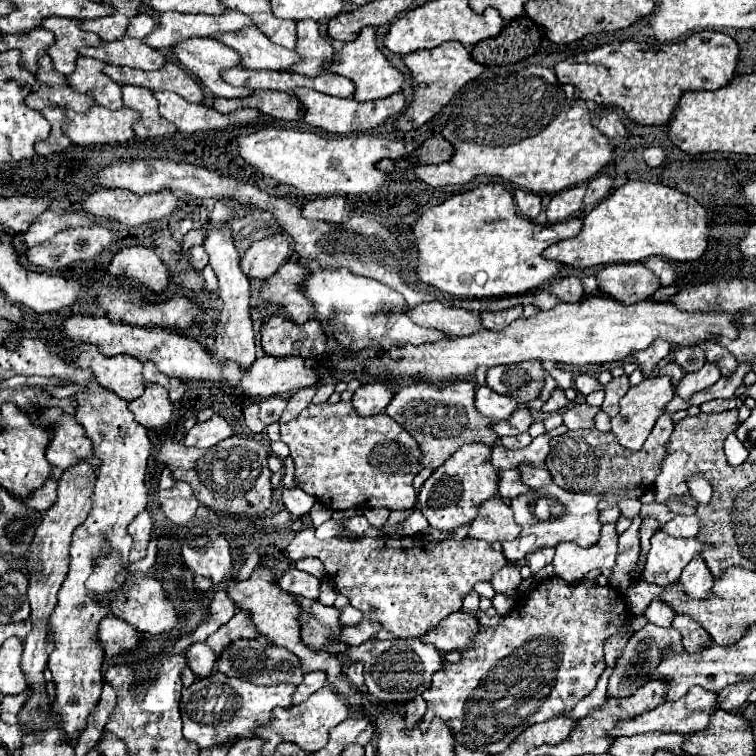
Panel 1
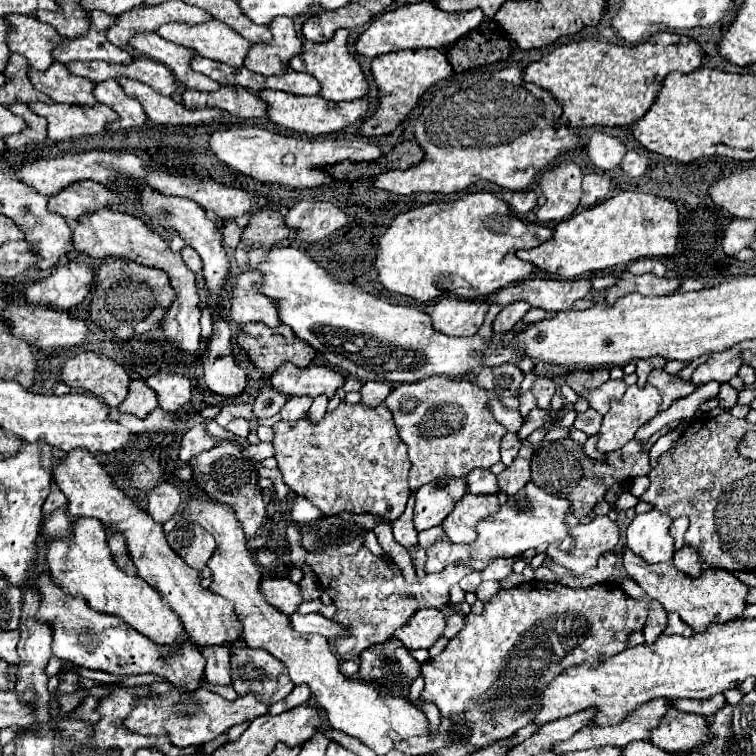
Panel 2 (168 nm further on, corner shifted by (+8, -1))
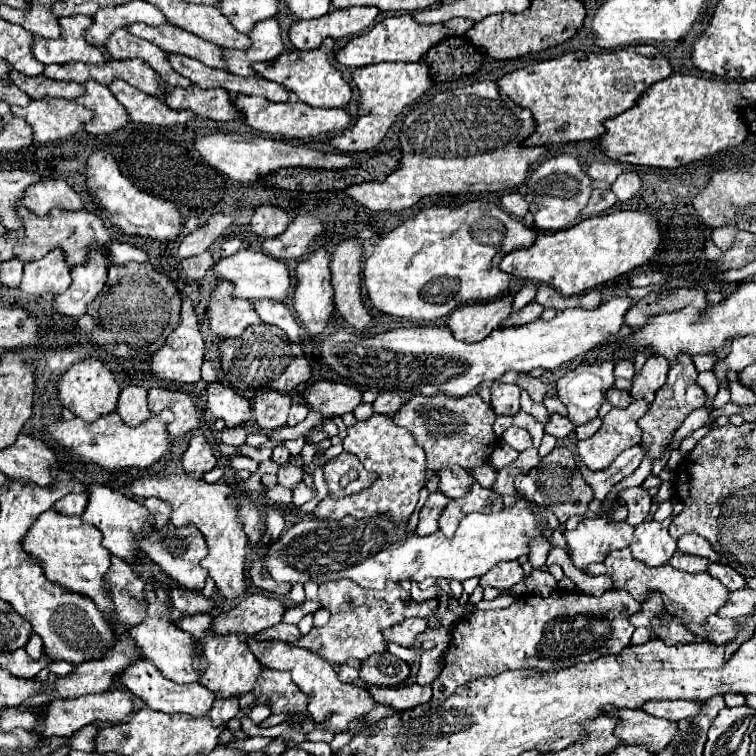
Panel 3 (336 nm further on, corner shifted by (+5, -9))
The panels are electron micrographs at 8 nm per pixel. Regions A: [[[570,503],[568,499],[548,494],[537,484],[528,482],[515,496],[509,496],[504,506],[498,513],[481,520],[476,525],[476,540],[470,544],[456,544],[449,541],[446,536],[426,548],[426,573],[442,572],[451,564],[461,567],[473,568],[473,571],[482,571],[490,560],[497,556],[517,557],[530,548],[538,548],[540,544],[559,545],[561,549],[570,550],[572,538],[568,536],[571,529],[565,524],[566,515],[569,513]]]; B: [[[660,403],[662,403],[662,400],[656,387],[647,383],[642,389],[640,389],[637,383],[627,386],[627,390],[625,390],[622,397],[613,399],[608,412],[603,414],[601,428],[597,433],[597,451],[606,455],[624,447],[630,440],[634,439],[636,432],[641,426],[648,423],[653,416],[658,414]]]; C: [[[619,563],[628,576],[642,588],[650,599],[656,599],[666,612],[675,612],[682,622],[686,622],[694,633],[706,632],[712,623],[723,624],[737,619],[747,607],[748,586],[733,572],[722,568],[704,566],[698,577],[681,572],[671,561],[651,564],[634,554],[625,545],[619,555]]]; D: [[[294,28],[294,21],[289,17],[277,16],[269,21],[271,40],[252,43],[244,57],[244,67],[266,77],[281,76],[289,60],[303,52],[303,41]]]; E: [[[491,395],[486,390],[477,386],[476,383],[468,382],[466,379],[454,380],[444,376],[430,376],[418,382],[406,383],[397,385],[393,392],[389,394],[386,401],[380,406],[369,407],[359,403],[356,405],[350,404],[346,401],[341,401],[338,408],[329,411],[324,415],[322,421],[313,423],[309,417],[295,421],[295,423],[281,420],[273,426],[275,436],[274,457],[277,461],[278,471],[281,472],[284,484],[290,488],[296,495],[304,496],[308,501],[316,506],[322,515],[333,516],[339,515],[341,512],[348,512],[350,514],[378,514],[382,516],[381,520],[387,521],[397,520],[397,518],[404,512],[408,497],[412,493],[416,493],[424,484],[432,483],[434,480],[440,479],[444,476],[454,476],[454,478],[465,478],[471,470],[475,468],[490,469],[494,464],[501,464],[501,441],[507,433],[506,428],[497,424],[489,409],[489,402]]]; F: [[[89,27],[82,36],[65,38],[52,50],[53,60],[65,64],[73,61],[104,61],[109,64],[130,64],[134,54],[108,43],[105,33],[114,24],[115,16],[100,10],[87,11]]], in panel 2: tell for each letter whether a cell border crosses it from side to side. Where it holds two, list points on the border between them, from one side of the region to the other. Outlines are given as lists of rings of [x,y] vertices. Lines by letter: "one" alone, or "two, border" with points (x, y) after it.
A: one
B: one
C: one
D: one
E: two, border (382, 403), (391, 413), (398, 435), (405, 443), (411, 464), (407, 482), (413, 492)
F: one

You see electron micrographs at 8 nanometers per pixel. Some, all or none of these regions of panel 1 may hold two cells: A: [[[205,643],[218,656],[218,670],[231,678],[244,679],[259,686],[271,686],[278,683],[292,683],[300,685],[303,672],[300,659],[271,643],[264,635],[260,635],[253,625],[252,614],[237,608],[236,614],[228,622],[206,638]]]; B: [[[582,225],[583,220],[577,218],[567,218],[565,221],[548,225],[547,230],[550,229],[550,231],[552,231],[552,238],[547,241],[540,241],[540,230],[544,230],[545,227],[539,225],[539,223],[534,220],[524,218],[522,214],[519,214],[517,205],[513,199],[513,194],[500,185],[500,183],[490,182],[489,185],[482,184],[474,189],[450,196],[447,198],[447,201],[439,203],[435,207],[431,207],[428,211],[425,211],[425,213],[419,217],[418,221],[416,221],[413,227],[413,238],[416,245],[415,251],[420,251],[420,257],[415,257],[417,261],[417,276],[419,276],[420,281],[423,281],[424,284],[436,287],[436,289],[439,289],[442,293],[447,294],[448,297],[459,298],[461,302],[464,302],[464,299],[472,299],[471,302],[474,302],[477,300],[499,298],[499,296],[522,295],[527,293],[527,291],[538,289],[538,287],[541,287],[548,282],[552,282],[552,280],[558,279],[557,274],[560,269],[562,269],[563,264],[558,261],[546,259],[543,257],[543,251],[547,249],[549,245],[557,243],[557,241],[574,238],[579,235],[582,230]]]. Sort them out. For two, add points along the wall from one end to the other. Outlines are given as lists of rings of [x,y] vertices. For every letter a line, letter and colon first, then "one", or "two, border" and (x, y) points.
A: two, border (258, 634), (252, 638), (240, 637), (233, 640), (220, 652), (219, 656)
B: one

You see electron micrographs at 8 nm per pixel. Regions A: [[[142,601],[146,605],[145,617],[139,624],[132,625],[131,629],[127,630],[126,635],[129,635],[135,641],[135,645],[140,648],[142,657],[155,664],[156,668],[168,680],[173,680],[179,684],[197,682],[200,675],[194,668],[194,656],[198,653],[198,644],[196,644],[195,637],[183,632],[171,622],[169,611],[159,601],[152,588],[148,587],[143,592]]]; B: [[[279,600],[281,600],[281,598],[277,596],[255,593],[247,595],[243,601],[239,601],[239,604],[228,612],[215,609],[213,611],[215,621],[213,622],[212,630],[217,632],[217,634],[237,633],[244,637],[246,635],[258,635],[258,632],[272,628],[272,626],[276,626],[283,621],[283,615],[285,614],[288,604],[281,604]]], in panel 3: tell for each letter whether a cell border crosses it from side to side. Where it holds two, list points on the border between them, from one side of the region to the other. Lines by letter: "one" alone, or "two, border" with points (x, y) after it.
A: one
B: one

